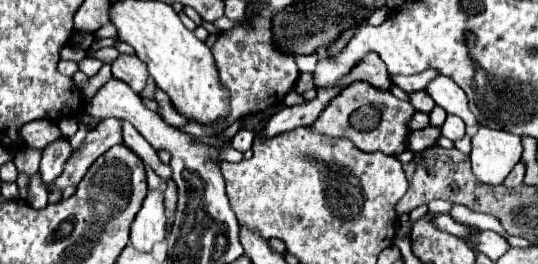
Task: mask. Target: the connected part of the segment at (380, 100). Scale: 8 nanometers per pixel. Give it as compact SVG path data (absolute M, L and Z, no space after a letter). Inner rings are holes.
M353 82L343 88L323 110L323 114L313 122L311 130L331 138L347 138L363 152L383 152L387 156L407 152L407 138L411 128L407 126L413 118L415 108L407 100L395 98L389 90L379 90L369 82ZM367 110L367 114L359 114Z

